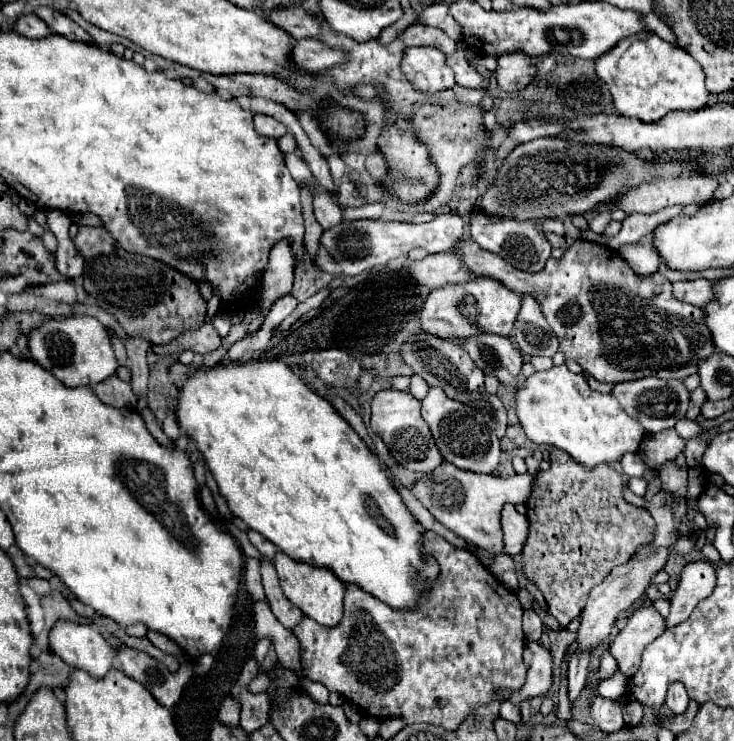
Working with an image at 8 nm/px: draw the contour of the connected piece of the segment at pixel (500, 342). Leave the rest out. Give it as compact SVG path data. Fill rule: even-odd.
M482 333L470 339L462 339L460 347L486 375L496 375L502 383L510 383L514 387L520 387L524 383L524 377L518 377L522 357L508 337Z

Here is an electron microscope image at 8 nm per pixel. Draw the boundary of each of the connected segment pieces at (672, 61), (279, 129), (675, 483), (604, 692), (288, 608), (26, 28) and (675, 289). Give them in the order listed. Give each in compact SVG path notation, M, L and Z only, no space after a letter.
M640 33L620 39L596 61L598 77L608 85L620 115L654 121L674 109L702 109L708 103L704 71L692 55L660 39L656 33Z
M260 113L254 115L254 129L256 129L258 135L262 135L262 137L274 137L274 139L282 137L282 135L288 131L284 123L276 121L274 117L260 115Z
M666 461L662 467L658 467L658 475L662 481L662 491L670 491L674 497L686 495L688 467L680 467L676 461Z
M618 671L618 673L614 673L612 677L600 681L598 693L600 693L602 697L608 697L608 699L618 699L618 697L625 694L628 682L628 677L622 675L622 673Z
M262 557L260 559L260 573L262 573L262 585L266 591L266 597L270 601L270 609L276 615L276 619L286 627L286 629L294 629L294 625L302 619L302 611L298 607L294 607L282 593L280 583L278 583L278 575L274 571L274 565L270 559Z
M34 13L22 15L14 23L14 31L20 33L20 35L24 35L24 37L30 37L30 39L40 39L40 37L50 35L50 29L46 27L46 23L42 19L38 19Z
M694 279L694 281L676 281L672 283L672 293L684 303L704 307L712 299L712 281Z

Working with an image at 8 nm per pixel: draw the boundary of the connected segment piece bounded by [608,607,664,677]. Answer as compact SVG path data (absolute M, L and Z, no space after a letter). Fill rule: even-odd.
M654 607L636 611L628 625L610 641L608 651L618 663L618 669L632 677L642 661L642 651L664 633L664 617L656 613Z

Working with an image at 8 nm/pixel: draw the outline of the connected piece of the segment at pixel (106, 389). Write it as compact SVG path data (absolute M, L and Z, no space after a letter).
M116 375L104 379L94 387L94 393L98 399L110 407L136 407L136 397L132 393L132 387L124 381L120 381Z

